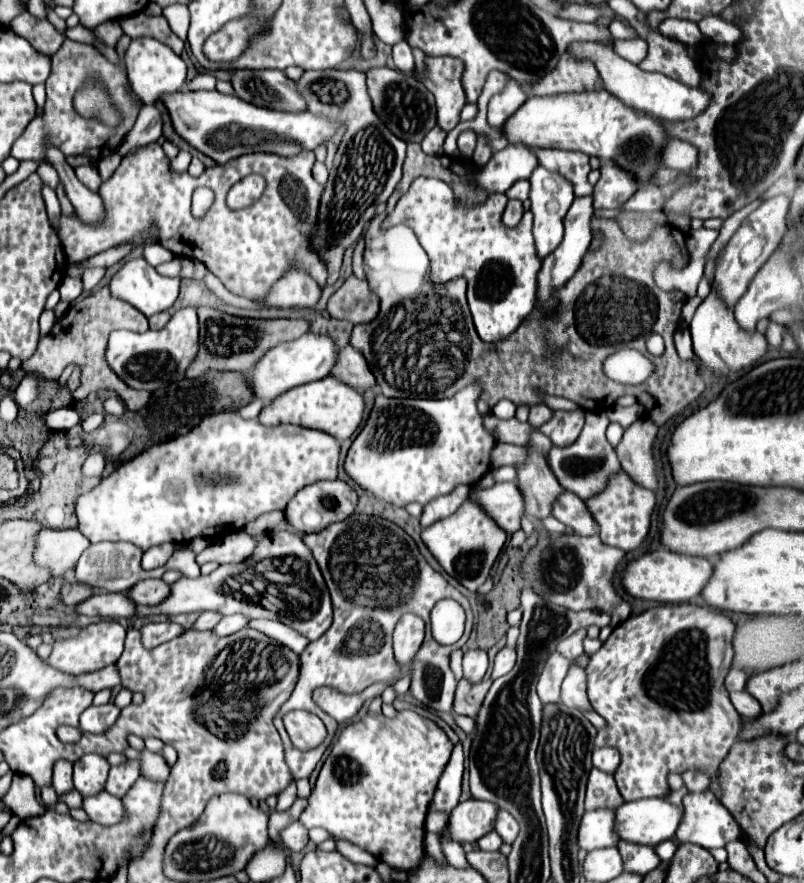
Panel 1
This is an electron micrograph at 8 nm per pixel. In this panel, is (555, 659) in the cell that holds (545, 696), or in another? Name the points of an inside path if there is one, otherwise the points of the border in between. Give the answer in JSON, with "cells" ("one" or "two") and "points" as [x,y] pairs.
{"cells":"one","points":[[554,691]]}

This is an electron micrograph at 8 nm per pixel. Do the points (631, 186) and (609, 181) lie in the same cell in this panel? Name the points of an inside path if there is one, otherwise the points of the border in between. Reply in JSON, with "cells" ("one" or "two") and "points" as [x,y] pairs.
{"cells":"one","points":[[620,186]]}

